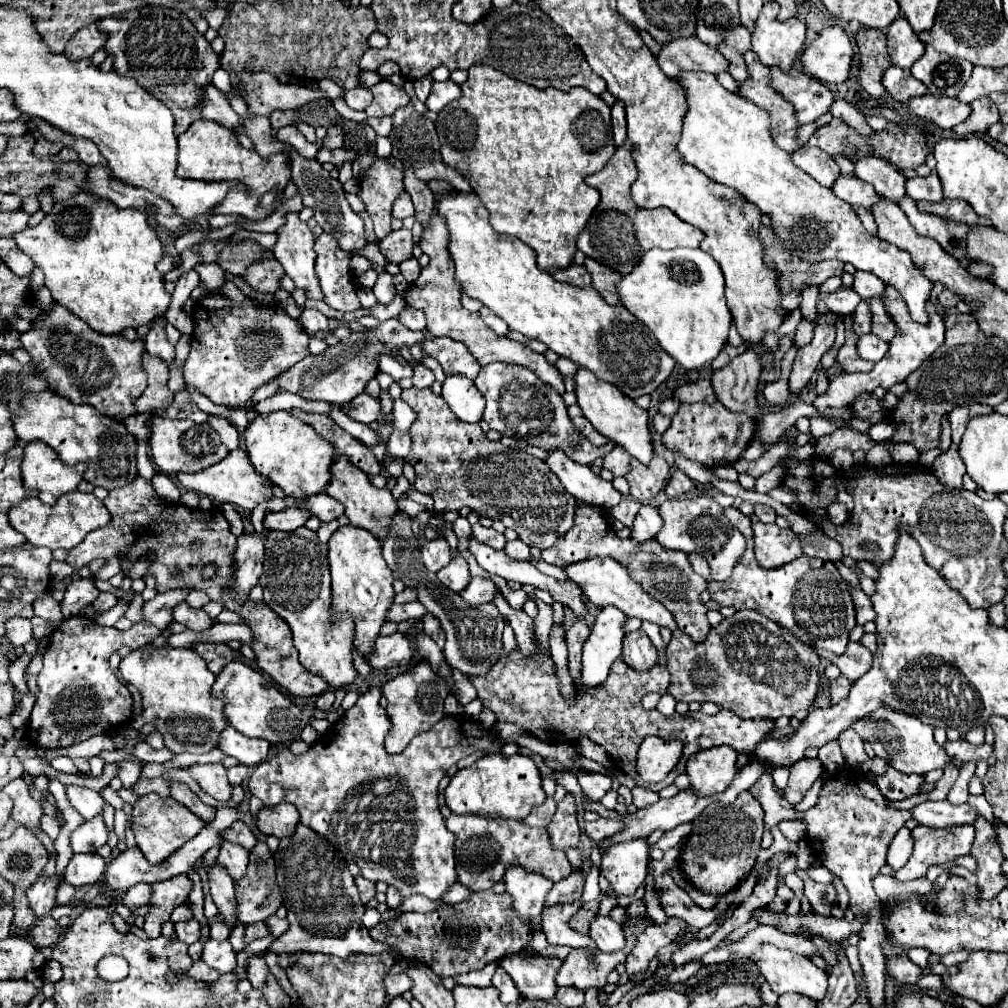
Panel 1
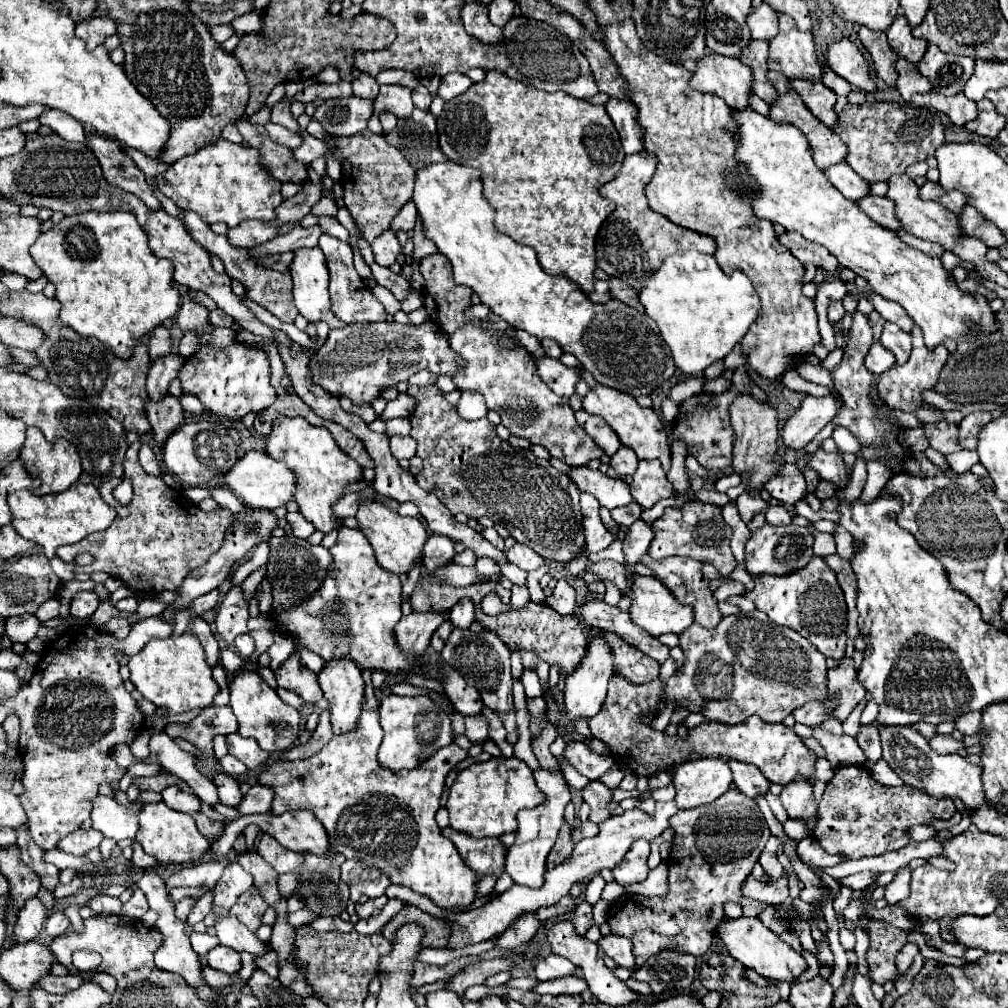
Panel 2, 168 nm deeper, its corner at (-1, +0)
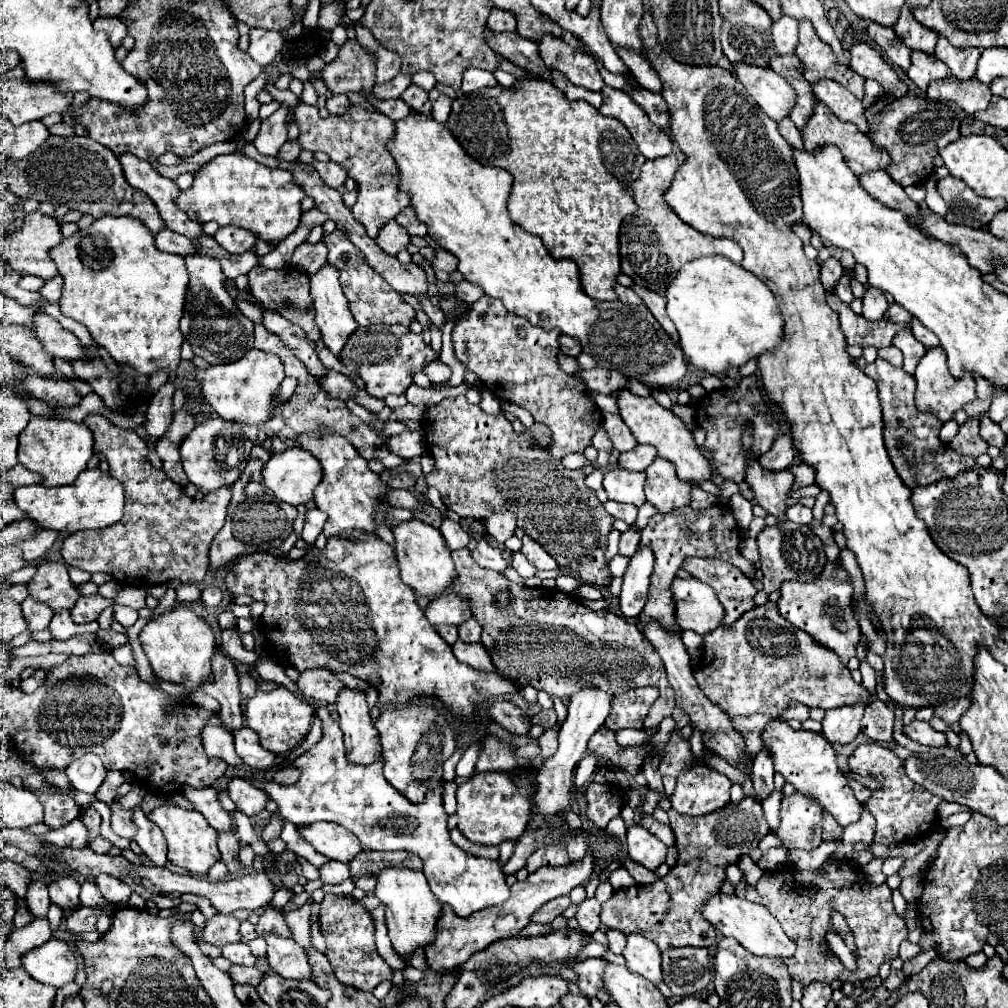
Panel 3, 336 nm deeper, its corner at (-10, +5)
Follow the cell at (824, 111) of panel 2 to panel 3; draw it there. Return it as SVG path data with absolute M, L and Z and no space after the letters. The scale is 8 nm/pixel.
M820 80L812 84L812 90L816 98L820 98L836 114L836 118L844 122L852 122L854 126L858 126L860 132L868 132L868 122L864 118L862 102L842 84L832 80Z

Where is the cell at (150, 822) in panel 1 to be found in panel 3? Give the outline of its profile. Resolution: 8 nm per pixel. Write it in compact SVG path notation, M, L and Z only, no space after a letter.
M158 806L148 814L148 820L158 824L168 842L168 860L176 866L186 868L188 872L206 874L210 866L220 858L216 846L216 830L206 822L198 810L186 810L180 806Z

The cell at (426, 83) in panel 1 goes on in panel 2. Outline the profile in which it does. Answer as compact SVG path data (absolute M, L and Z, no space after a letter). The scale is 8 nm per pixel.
M417 85L417 87L413 89L413 103L415 103L415 107L419 107L421 111L429 111L431 101L433 101L433 97L431 97L431 93L427 91L425 85Z

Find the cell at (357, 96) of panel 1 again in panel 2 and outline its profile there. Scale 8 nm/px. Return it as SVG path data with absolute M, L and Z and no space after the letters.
M361 73L355 81L353 81L353 93L357 97L371 97L375 99L379 93L379 83L375 81L375 77L371 77L369 73Z

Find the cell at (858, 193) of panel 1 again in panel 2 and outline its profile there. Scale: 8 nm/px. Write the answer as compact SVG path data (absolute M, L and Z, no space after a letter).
M871 195L867 197L867 201L857 201L857 205L861 205L861 209L879 225L883 225L885 229L891 231L905 231L905 227L901 225L901 221L895 215L895 203L887 197L877 197Z

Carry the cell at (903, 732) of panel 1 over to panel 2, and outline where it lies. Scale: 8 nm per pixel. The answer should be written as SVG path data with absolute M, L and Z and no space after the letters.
M879 727L881 743L883 743L883 759L889 763L891 769L901 777L901 781L913 789L925 791L933 797L959 797L965 809L975 811L983 805L991 805L985 797L983 783L981 783L981 767L967 763L957 753L939 755L935 753L923 735L919 735L911 727Z

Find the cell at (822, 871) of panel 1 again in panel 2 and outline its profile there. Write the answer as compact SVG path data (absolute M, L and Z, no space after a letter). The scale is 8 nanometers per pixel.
M863 871L863 873L857 873L857 875L843 877L843 879L839 879L839 883L845 885L845 887L851 887L855 891L865 891L865 889L869 889L869 887L873 887L877 883L877 873Z

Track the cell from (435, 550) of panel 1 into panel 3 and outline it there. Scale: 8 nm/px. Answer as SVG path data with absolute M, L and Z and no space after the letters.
M444 520L440 526L440 532L450 550L460 550L460 548L468 546L468 542L470 542L470 534L460 524L456 524L452 520Z

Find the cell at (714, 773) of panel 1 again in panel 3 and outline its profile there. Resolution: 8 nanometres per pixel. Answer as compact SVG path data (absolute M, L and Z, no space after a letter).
M696 766L676 778L672 808L686 816L704 816L730 802L730 778L706 766Z

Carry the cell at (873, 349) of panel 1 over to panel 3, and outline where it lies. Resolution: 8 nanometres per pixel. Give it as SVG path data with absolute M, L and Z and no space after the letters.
M888 346L888 348L880 348L878 356L886 362L890 362L892 366L902 366L902 352L896 346Z

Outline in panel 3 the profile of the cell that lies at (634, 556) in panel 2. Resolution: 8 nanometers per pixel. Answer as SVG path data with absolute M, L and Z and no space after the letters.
M638 546L624 574L624 584L622 584L622 594L620 594L620 610L624 618L636 618L642 612L644 604L648 602L652 568L654 568L652 550Z

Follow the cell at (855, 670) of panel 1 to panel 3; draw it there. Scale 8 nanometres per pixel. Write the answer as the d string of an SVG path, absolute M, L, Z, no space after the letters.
M846 704L840 708L826 710L826 716L822 720L822 734L828 742L838 744L850 744L860 732L860 720L864 714L866 704Z

